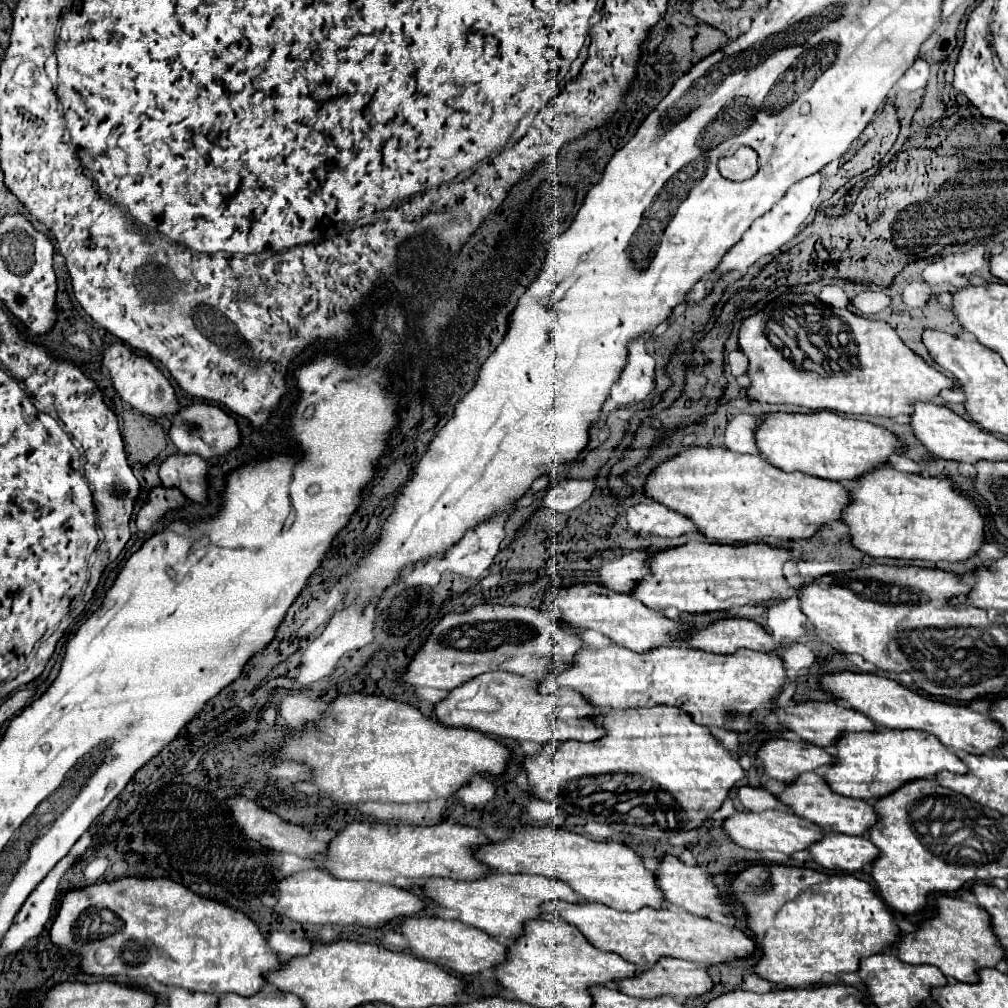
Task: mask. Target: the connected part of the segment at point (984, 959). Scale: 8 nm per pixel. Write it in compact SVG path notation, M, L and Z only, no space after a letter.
M939 896L935 916L919 924L917 932L901 934L901 940L893 946L893 950L897 958L907 964L931 964L947 978L969 984L979 982L981 968L995 968L1005 958L1005 950L993 932L991 916L979 904L963 902L953 896Z

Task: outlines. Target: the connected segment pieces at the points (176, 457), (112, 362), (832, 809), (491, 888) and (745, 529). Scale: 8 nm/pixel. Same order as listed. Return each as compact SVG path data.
M173 454L159 470L161 482L167 488L179 488L191 502L207 504L207 462L199 456Z
M125 344L109 346L103 356L103 366L109 370L113 386L117 390L117 394L121 396L121 400L127 402L129 406L133 406L135 410L139 410L141 414L171 420L181 410L181 406L177 404L177 398L175 398L175 390L173 390L171 382L161 374L161 370L149 358L133 354Z
M805 772L793 784L787 784L787 788L779 794L779 800L783 804L787 804L797 816L815 822L825 832L865 836L873 828L873 824L877 822L877 814L875 814L875 810L869 802L857 800L857 798L847 798L847 796L841 796L841 794L833 792L827 786L825 778L817 772Z
M491 872L485 880L475 882L455 882L451 878L431 878L425 880L423 892L433 898L439 906L459 910L461 922L475 926L489 936L501 942L515 942L521 938L525 924L529 920L537 920L543 914L543 902L557 900L557 902L571 902L577 904L579 896L561 880L551 880L545 876L531 876L531 874L499 874Z
M687 448L663 462L645 484L645 494L695 522L699 532L719 544L761 538L801 540L817 534L827 522L841 520L851 494L839 482L783 472L763 456L737 454L725 448Z

